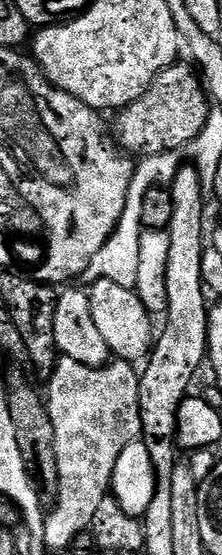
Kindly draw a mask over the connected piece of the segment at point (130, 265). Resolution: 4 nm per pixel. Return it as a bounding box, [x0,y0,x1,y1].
[87,152,182,289]

